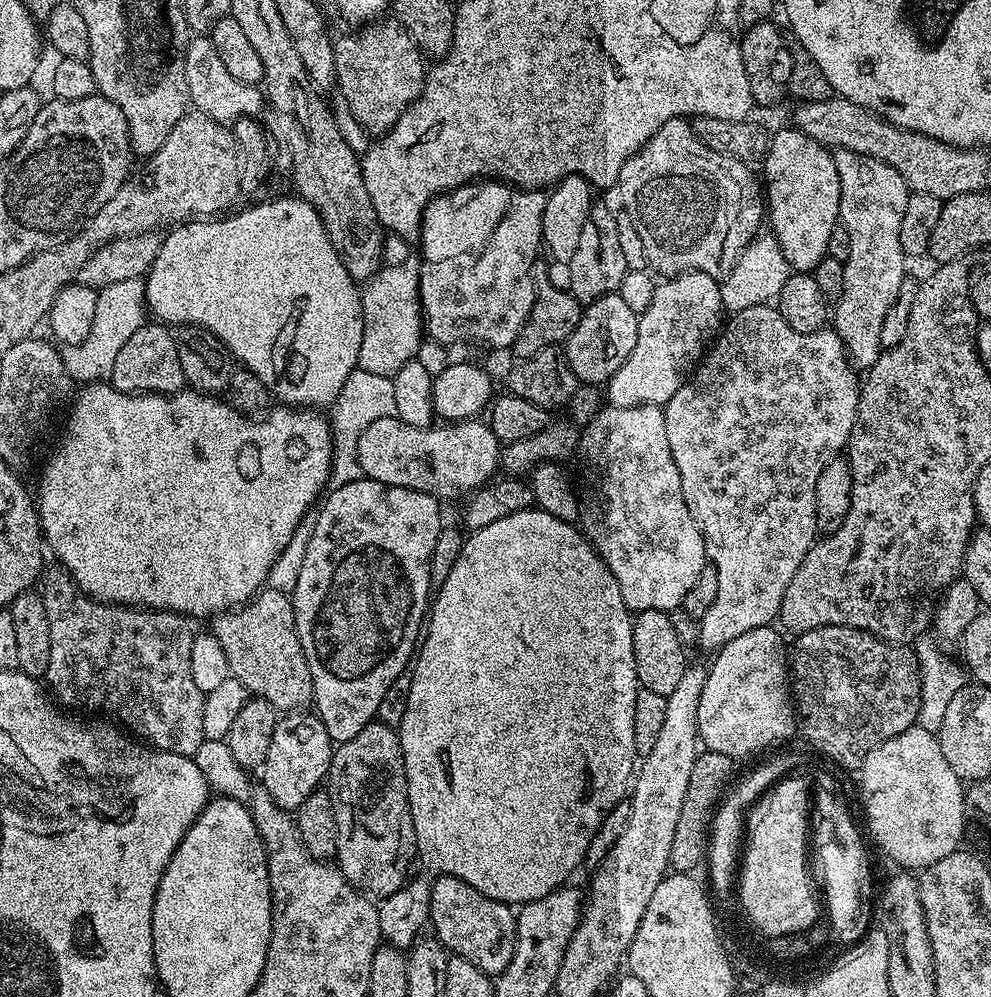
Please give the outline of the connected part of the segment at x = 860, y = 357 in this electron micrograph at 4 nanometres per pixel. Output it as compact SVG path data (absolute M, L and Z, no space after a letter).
M845 148L835 149L832 157L834 166L838 166L840 183L839 223L844 224L850 234L850 258L844 261L844 292L834 304L834 331L842 338L844 349L853 365L857 369L867 370L880 356L882 322L886 322L886 314L890 314L890 306L894 306L898 290L906 278L906 257L902 250L902 216L906 214L906 202L910 193L902 174L898 174L894 166L886 166L886 162L878 158Z

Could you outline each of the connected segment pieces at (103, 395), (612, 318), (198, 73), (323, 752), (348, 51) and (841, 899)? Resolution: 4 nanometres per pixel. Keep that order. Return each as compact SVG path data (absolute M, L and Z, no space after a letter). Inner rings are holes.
M108 382L85 383L80 389L75 393L74 399L70 404L72 413L68 416L68 429L64 432L64 441L61 442L60 449L49 458L48 465L45 466L44 473L40 476L38 511L40 513L40 530L43 543L47 545L50 552L50 547L52 547L53 554L60 559L57 561L59 561L62 567L76 580L76 584L85 594L91 596L93 600L102 600L106 604L127 604L129 606L151 608L158 612L179 612L181 616L187 616L189 618L195 618L195 616L215 618L222 612L238 608L241 604L247 604L257 592L261 591L261 589L267 585L270 566L274 566L278 554L282 554L282 550L286 548L286 542L290 542L290 538L294 536L294 530L298 530L300 523L309 515L308 507L310 507L316 499L317 503L325 491L326 485L328 484L328 476L332 472L332 430L329 417L316 410L297 410L292 406L273 407L263 418L243 416L237 408L232 407L227 399L217 398L215 395L205 394L195 390L181 390L171 394L162 392L141 392L139 394L133 394L130 392L120 392Z
M619 291L608 292L605 296L591 301L581 311L578 326L574 326L574 334L563 345L564 357L568 359L570 370L574 370L577 381L586 384L603 385L630 358L630 350L634 350L634 342L638 342L639 315L626 306L625 299Z
M204 34L191 37L190 43L184 50L186 62L186 90L191 107L203 112L205 116L228 124L242 116L259 117L260 111L266 108L266 96L257 85L238 82L230 70L226 70L226 62L218 58L218 50L214 50L211 39Z
M308 710L281 715L274 726L274 738L262 766L263 788L280 808L295 810L325 783L333 751L334 742L330 734L326 734L326 726L322 726L319 716Z
M381 17L365 30L355 32L358 33L338 36L333 41L336 88L346 98L354 118L373 137L379 138L392 129L404 110L420 96L426 63L412 34L396 17Z
M824 772L821 774L820 776L820 780L816 786L814 786L814 797L813 797L813 800L812 800L812 826L813 826L813 829L816 831L816 829L818 830L826 830L828 832L832 832L833 836L833 840L826 843L825 846L824 846L824 849L821 850L820 852L820 856L821 858L823 859L822 860L822 874L824 876L824 888L823 888L823 884L822 884L822 890L823 890L823 901L825 902L824 904L824 908L825 908L825 911L826 911L826 920L827 920L827 916L828 916L828 922L826 921L826 925L825 925L825 937L826 937L826 940L827 940L827 943L829 944L829 947L830 947L830 944L832 947L834 948L840 948L839 950L848 950L848 949L851 949L853 947L853 945L855 945L856 943L859 943L860 940L862 940L865 936L865 934L867 933L867 930L869 929L869 926L871 925L871 922L870 922L870 914L872 912L872 915L873 915L873 907L872 907L872 910L870 908L870 894L872 892L872 870L870 868L870 856L867 852L867 850L865 849L866 846L862 840L862 836L851 816L851 814L848 812L848 806L846 804L846 800L844 798L844 794L837 782L837 780L830 774Z

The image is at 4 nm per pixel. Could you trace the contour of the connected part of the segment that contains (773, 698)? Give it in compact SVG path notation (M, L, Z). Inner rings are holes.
M769 626L738 634L734 642L715 653L716 661L712 669L707 669L704 677L704 689L698 706L699 743L709 752L726 754L733 758L748 756L751 752L760 752L779 740L784 740L798 728L798 717L790 699L790 656L786 644L780 641L775 627Z

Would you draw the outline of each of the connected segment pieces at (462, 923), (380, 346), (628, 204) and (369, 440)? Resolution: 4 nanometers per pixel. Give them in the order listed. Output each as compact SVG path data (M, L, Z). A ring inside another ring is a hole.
M436 876L430 890L430 928L435 939L443 944L452 956L474 962L478 970L495 978L510 966L516 945L517 913L511 907L494 898L486 898L474 886L462 882L462 878Z
M410 254L399 264L383 265L361 287L363 332L357 367L370 374L395 376L413 359L424 338L423 308L420 302L420 259Z
M681 118L666 122L658 130L658 134L654 134L646 143L637 150L632 157L625 162L620 171L618 181L618 189L620 188L620 200L623 207L630 214L630 218L634 222L634 226L638 230L638 234L642 237L642 247L646 249L646 258L649 265L654 269L657 268L661 273L661 277L677 276L683 272L701 272L710 278L714 278L717 282L723 281L724 277L730 274L730 270L734 270L734 266L738 262L740 255L747 250L749 244L756 239L761 231L760 223L766 220L766 196L762 191L761 181L752 173L753 169L749 165L743 164L740 160L735 160L729 156L718 154L714 150L710 150L710 146L706 146L700 141L696 132L692 129L691 123L687 119Z
M397 415L370 422L360 435L361 473L370 480L418 490L437 498L467 497L497 475L502 445L483 419L444 422L439 426L410 426Z

